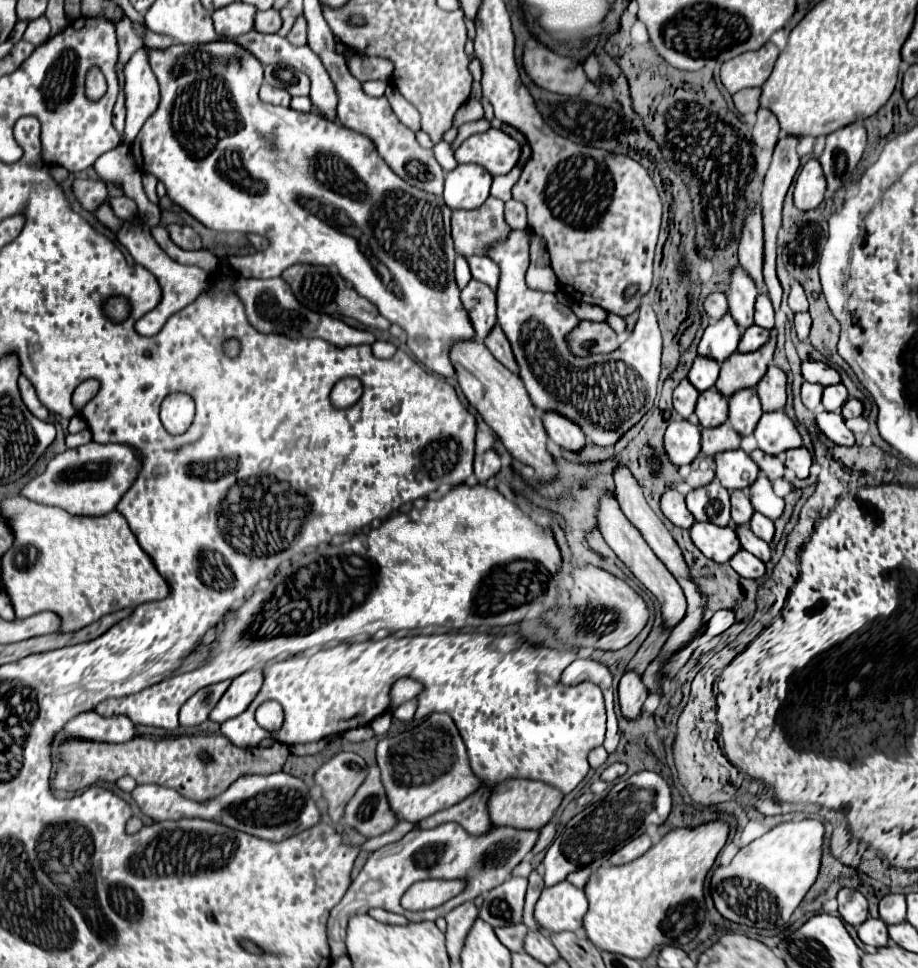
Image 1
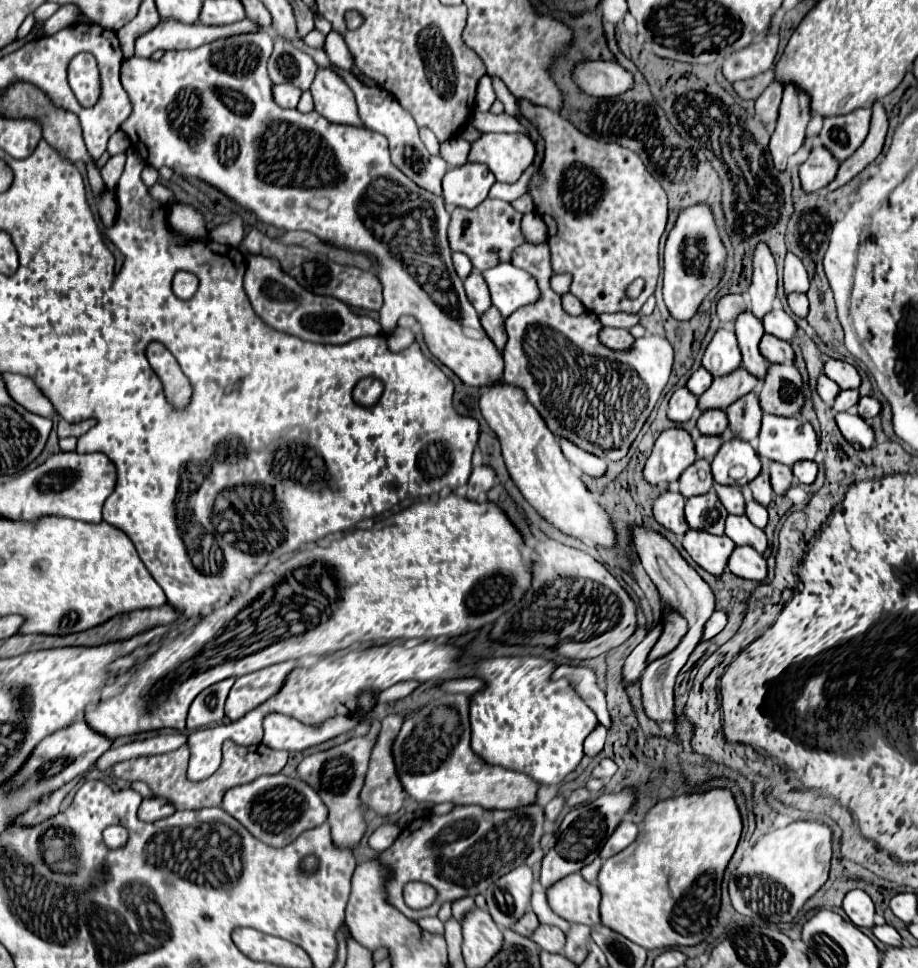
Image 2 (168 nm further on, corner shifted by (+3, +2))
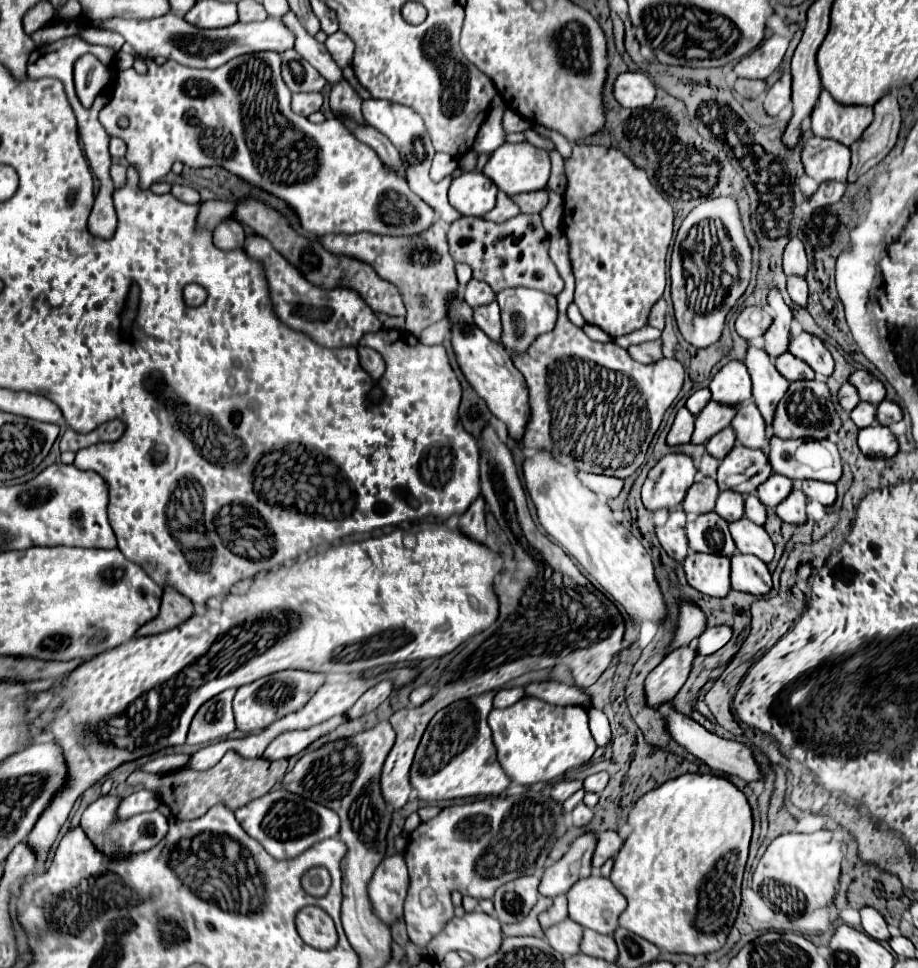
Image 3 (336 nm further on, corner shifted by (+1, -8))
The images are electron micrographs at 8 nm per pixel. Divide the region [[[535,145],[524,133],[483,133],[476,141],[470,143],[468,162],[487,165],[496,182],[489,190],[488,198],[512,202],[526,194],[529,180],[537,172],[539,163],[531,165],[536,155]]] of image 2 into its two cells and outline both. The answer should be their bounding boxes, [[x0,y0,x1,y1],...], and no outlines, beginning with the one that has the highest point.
[[468,133,535,183],[488,163,539,202]]

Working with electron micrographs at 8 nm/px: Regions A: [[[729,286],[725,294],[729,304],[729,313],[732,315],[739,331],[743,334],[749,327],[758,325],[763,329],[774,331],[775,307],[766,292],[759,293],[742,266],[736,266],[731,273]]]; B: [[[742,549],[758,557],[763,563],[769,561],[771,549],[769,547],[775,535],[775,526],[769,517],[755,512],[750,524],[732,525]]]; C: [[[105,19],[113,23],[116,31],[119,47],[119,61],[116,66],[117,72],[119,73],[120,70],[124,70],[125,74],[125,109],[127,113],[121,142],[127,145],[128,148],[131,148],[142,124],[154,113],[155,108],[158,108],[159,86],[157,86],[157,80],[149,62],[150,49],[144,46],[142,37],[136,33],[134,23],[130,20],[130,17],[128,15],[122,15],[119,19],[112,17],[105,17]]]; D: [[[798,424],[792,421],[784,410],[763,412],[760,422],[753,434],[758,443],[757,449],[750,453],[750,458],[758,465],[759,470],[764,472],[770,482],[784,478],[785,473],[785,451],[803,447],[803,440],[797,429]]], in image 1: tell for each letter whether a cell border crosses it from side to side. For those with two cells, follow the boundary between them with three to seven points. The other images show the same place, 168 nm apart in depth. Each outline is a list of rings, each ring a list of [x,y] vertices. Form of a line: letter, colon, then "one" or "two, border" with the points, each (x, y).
A: two, border (760, 293), (754, 303), (753, 320), (755, 324)
B: two, border (749, 524), (749, 528), (768, 544)
C: two, border (143, 46), (139, 47), (129, 57), (123, 69)
D: two, border (757, 449), (761, 449), (768, 454), (783, 455)

